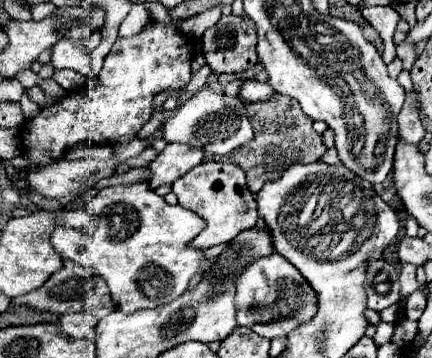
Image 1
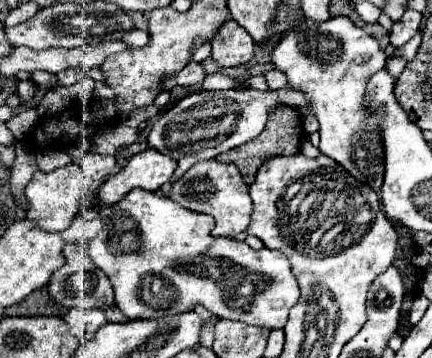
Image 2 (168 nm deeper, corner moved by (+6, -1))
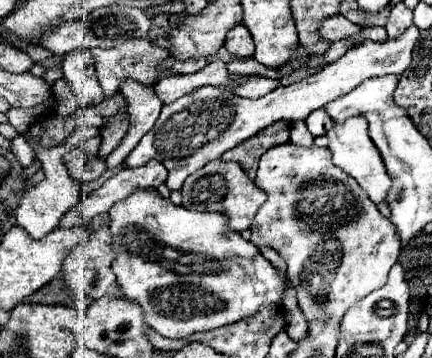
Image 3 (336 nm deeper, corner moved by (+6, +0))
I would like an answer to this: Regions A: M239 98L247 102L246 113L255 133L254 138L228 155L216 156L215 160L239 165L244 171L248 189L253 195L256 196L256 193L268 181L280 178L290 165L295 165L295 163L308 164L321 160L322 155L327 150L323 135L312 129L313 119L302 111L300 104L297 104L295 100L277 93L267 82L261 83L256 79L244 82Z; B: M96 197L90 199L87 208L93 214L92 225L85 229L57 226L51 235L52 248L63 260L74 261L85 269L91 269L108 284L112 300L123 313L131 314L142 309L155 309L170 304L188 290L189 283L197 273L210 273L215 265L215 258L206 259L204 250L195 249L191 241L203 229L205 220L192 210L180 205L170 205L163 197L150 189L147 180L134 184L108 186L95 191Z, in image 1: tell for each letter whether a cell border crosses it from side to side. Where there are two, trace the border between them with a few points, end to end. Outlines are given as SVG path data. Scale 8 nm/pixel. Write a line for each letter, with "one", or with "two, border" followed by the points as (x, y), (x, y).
A: two, border (276, 92), (266, 100), (247, 103)
B: one

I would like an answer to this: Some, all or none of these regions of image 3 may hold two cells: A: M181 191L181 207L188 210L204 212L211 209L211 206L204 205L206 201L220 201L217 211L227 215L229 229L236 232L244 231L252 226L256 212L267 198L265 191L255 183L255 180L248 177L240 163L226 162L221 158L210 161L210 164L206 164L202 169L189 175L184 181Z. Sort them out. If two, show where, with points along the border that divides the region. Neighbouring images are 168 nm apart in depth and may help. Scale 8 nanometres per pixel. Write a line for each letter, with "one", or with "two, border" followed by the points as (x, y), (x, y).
A: one

